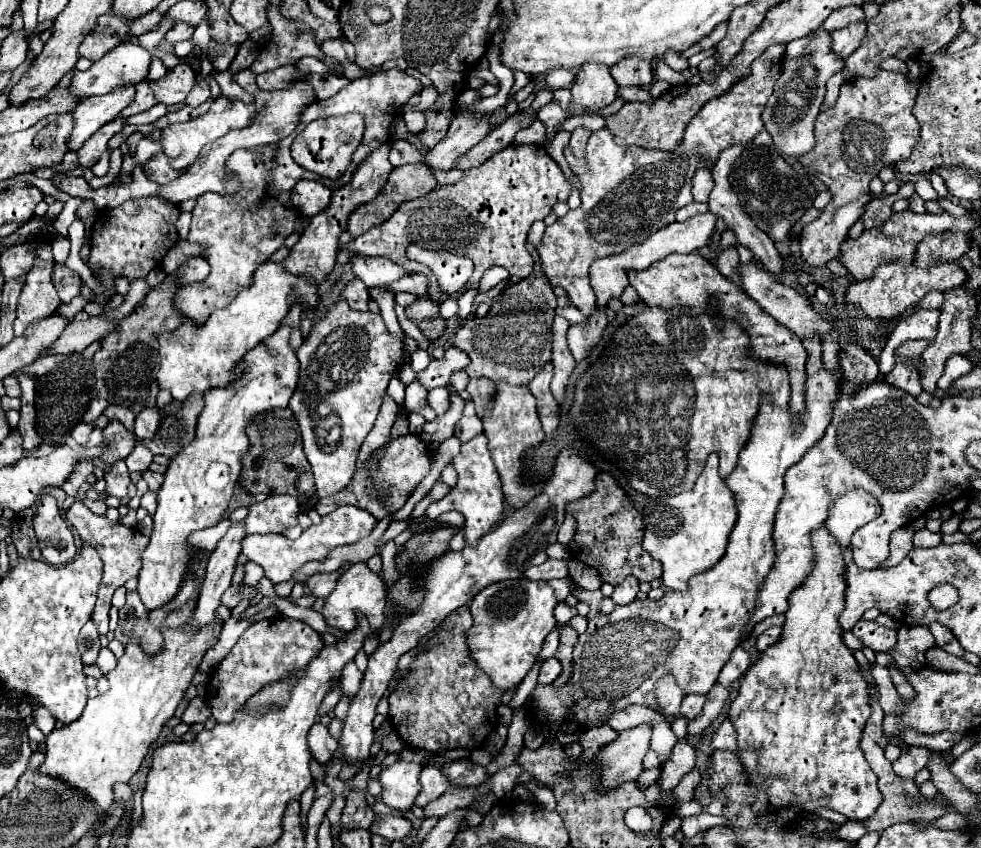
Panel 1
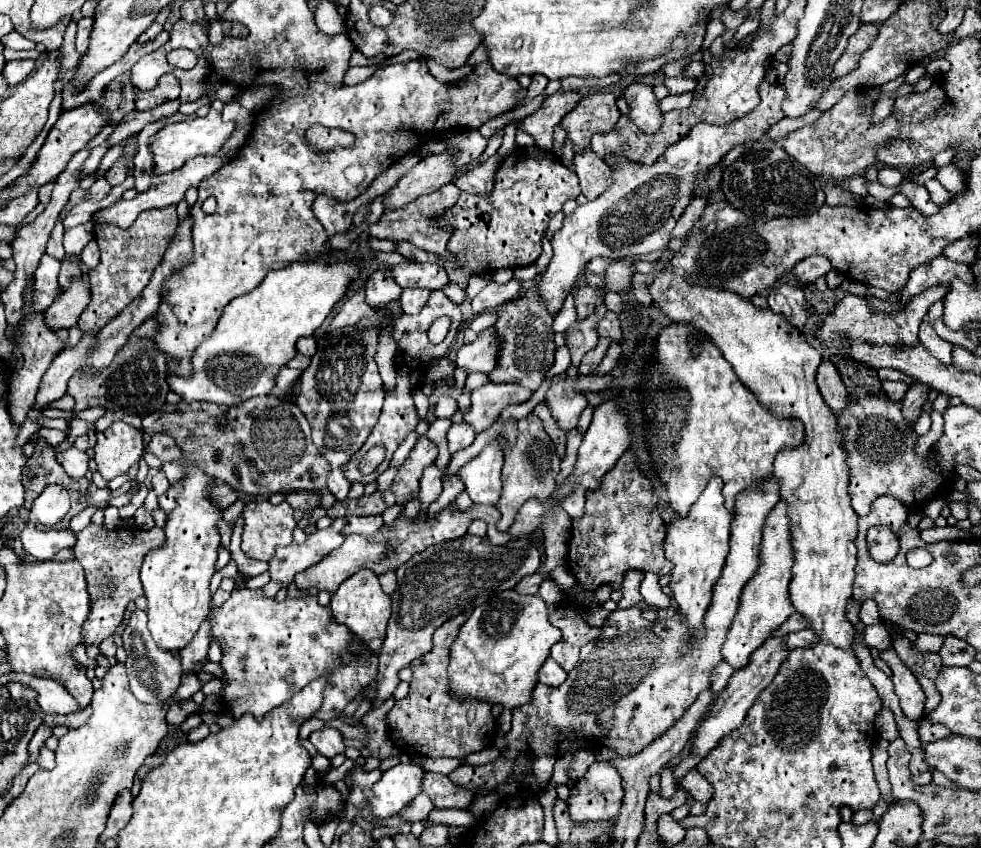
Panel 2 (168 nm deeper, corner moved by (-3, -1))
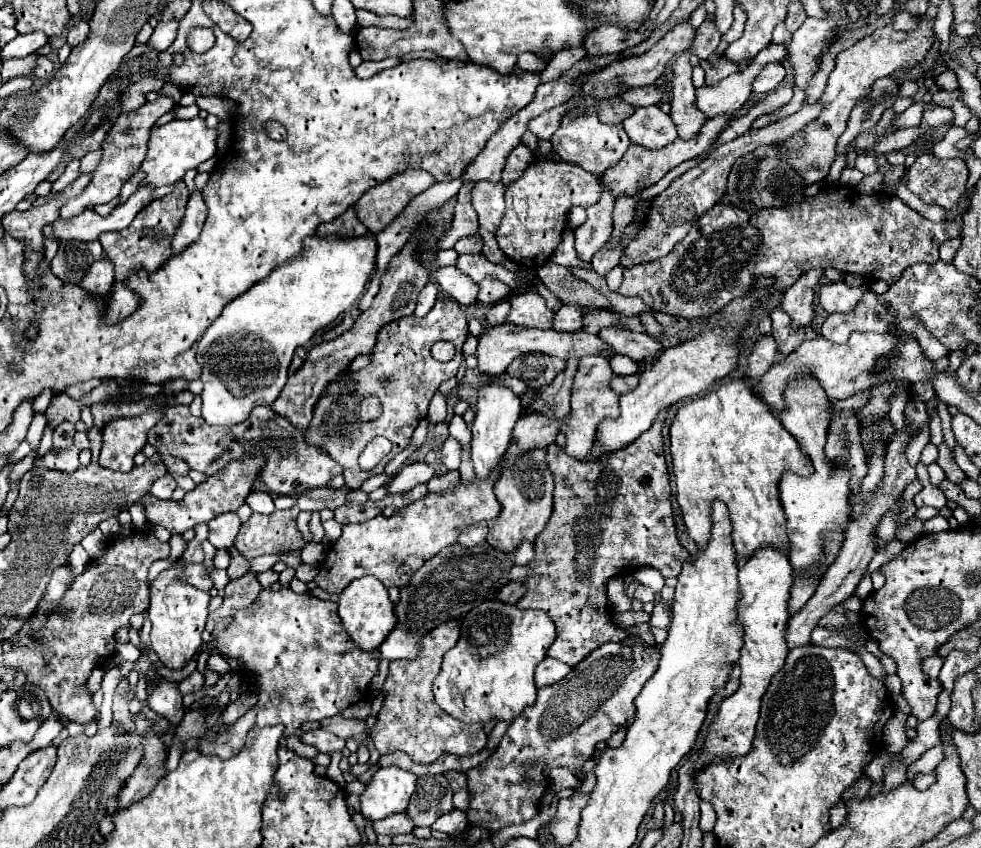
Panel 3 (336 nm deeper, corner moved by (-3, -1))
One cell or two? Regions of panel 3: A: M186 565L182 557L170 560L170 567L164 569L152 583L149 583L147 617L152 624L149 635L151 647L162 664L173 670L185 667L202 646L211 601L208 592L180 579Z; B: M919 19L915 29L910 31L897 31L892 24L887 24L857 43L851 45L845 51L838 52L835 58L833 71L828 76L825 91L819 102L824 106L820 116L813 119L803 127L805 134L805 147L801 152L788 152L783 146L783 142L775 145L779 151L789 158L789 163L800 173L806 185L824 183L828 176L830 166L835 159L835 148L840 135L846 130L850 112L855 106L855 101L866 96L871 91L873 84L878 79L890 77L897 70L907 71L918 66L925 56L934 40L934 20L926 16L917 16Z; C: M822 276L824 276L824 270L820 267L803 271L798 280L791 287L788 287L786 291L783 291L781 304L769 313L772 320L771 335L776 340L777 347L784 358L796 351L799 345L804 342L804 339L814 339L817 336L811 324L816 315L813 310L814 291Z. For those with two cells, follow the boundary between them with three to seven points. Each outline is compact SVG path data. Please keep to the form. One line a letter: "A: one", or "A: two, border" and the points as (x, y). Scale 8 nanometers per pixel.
A: one
B: one
C: two, border (781, 304), (781, 308), (788, 315), (793, 327), (810, 325)

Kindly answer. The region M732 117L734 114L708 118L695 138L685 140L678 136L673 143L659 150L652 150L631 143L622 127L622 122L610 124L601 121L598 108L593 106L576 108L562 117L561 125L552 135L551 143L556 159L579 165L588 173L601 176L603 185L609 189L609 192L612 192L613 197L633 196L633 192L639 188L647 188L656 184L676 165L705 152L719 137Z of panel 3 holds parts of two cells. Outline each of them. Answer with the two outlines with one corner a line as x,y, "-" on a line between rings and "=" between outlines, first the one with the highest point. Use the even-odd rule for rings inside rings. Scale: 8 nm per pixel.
596,107
574,109
562,117
561,125
552,135
551,143
556,159
579,165
585,171
595,176
603,176
604,171
623,159
624,153
631,141
622,127
622,122
616,124
604,123
=
734,114
716,115
715,118
708,118
704,121
699,134
696,134
695,138
685,140
678,136
673,143
659,150
652,150
648,149
648,147
631,143
626,153
624,153
623,159
620,159
615,166
609,167
607,171
604,171
603,176
601,176
603,185
609,189
609,192
612,192
613,197
617,198
622,195
633,196
633,192
639,190
639,188
647,188
656,184
670,169
680,165
683,161
697,157
698,154
705,152
711,147
732,117
734,117

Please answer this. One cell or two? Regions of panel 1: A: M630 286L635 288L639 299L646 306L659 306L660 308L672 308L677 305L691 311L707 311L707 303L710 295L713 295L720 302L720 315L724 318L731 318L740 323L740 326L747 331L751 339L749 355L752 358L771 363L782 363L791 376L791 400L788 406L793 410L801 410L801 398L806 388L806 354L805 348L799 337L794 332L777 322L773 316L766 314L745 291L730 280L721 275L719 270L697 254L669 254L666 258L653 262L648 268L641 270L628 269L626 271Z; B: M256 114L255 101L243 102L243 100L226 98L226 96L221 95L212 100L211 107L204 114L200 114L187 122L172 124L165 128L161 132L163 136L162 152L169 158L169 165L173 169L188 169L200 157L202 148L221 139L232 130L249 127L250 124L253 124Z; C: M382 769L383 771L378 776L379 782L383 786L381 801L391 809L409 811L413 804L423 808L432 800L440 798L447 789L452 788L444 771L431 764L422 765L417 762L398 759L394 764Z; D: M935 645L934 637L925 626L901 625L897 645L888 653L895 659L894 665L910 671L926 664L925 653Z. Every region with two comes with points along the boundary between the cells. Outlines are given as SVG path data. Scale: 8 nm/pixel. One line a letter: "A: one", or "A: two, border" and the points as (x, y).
A: one
B: one
C: two, border (423, 765), (419, 775), (420, 791), (416, 795), (414, 803)
D: one

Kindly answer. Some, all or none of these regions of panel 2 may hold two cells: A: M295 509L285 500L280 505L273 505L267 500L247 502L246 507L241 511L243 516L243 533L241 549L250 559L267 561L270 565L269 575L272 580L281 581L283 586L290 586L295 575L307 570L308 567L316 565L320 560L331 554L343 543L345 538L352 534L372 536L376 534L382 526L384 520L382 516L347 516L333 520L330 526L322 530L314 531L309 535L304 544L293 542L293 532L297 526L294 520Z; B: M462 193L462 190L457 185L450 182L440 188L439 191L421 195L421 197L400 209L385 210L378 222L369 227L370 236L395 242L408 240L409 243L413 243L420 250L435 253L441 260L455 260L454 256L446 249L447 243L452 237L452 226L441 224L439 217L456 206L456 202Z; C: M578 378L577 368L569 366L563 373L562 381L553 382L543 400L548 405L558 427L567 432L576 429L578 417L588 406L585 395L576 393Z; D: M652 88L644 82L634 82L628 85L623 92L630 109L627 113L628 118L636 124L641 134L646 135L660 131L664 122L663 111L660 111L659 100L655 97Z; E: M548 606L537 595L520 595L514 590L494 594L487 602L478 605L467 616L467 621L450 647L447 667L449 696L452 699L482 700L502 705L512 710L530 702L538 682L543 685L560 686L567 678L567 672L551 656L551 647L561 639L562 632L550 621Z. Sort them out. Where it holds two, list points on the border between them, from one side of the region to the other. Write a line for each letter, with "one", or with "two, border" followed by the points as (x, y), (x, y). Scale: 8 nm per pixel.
A: two, border (293, 542), (278, 547), (268, 561)
B: one
C: one
D: one
E: two, border (550, 655), (537, 670), (538, 681)

